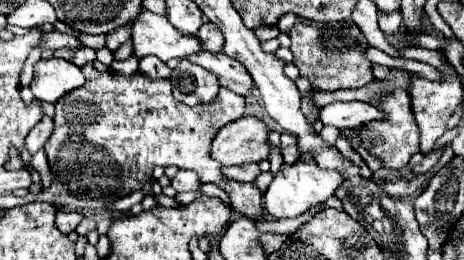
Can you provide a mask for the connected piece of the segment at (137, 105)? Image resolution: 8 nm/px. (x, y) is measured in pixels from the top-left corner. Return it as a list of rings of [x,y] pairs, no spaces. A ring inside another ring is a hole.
[[[92,63],[84,65],[82,73],[86,75],[86,83],[58,99],[54,115],[54,133],[50,135],[44,147],[50,169],[54,173],[52,187],[40,191],[38,195],[28,195],[26,199],[60,203],[70,209],[92,209],[100,205],[100,199],[106,205],[118,197],[142,189],[150,181],[154,167],[176,165],[178,169],[196,171],[202,183],[216,183],[218,187],[222,187],[232,199],[232,209],[236,209],[238,213],[250,219],[262,219],[262,193],[258,191],[258,187],[252,183],[238,183],[222,177],[220,163],[210,159],[210,141],[214,139],[214,135],[224,125],[244,115],[244,97],[236,95],[226,87],[220,87],[220,93],[212,103],[186,107],[184,103],[172,97],[168,79],[148,79],[142,73],[136,73],[132,77],[116,75],[110,71],[100,73],[92,67]]]

